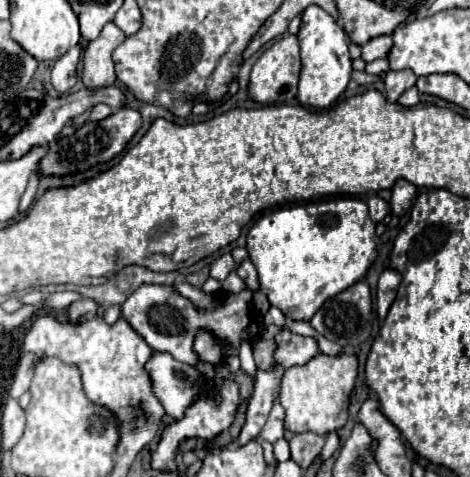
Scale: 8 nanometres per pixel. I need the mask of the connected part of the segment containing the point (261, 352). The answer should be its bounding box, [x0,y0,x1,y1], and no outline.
[253,338,275,368]

